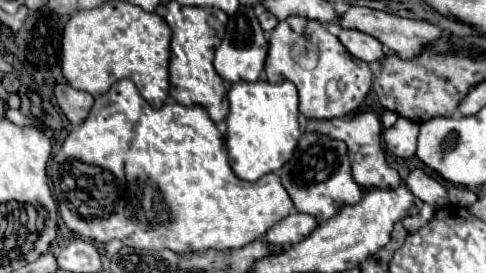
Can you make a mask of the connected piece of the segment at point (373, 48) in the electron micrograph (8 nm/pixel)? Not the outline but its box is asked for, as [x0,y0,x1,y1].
[339,30,383,62]

